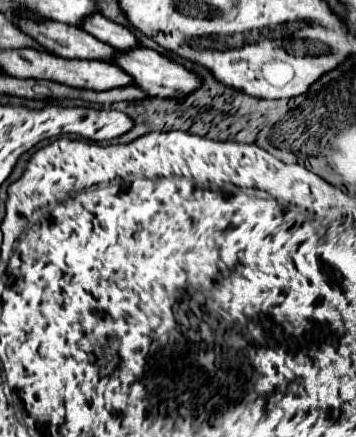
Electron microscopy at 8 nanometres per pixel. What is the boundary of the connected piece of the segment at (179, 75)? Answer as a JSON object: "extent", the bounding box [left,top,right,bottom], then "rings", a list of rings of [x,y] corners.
{"extent":[116,48,200,98],"rings":[[[132,48],[130,52],[122,52],[122,60],[118,60],[116,66],[134,80],[134,86],[142,88],[150,96],[178,98],[200,86],[198,76],[148,48]]]}

